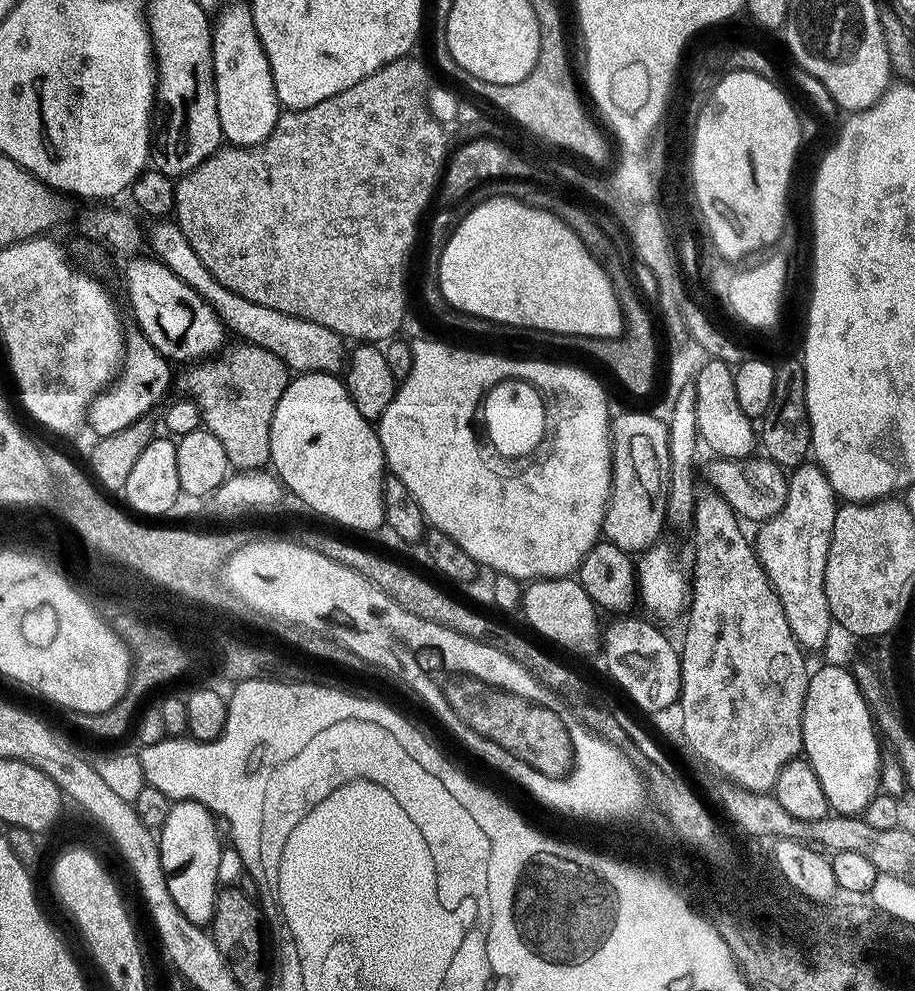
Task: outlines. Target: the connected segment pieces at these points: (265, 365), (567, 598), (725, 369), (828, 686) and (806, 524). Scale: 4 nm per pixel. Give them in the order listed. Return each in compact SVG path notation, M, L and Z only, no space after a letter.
M247 342L225 347L211 358L198 360L187 365L184 373L177 375L175 387L181 388L183 395L195 400L200 408L200 418L205 429L221 442L229 465L241 472L254 472L263 469L270 461L270 422L274 418L274 406L284 393L290 379L290 370L270 350Z
M560 576L557 580L531 581L523 589L523 612L537 637L545 636L550 643L572 652L590 651L602 632L601 622L596 621L598 607L576 578Z
M711 359L702 366L695 380L697 384L697 430L699 439L720 458L742 460L753 455L752 443L758 440L752 433L753 421L738 406L738 394L734 394L733 365Z
M825 663L808 678L808 689L804 699L802 714L802 738L804 739L803 755L809 766L818 774L822 790L826 790L828 807L833 813L842 816L855 816L863 813L864 807L878 794L880 784L880 744L874 713L864 694L861 692L855 676L847 667Z
M805 460L795 466L788 477L787 502L778 515L757 527L754 547L772 588L782 602L798 645L807 651L818 652L823 649L829 626L834 622L826 602L825 572L834 518L839 508L838 497L825 472L814 460Z

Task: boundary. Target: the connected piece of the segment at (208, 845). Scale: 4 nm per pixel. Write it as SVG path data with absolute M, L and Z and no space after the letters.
M196 800L173 803L163 826L158 829L160 857L165 870L180 868L168 876L170 898L178 902L178 910L201 926L212 923L214 902L218 891L216 879L220 876L220 836L216 833L217 817Z

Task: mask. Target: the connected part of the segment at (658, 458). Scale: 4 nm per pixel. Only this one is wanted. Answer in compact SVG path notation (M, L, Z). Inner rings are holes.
M620 412L611 417L610 423L612 425L612 493L608 496L608 509L604 512L604 527L602 529L602 536L605 541L613 543L622 551L629 554L640 554L652 547L661 539L660 531L666 528L665 519L665 497L662 493L667 489L669 484L669 462L668 462L668 425L662 419L659 420L656 416L651 416L648 412Z

